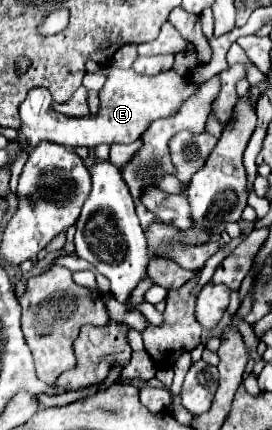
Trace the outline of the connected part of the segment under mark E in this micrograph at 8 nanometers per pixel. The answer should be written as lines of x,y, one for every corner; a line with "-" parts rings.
112,68
108,80
104,84
104,100
102,110
98,116
82,116
82,118
68,118
56,114
52,110
52,96
46,88
34,88
28,92
28,98
20,106
22,128
18,130
22,138
30,146
36,146
42,140
50,140
64,146
98,146
98,144
130,144
134,142
152,120
166,118
174,114
180,104
196,92
198,84
178,76
176,72
168,70
164,74
156,74
154,78
146,78
146,74
134,74
132,68
118,70

